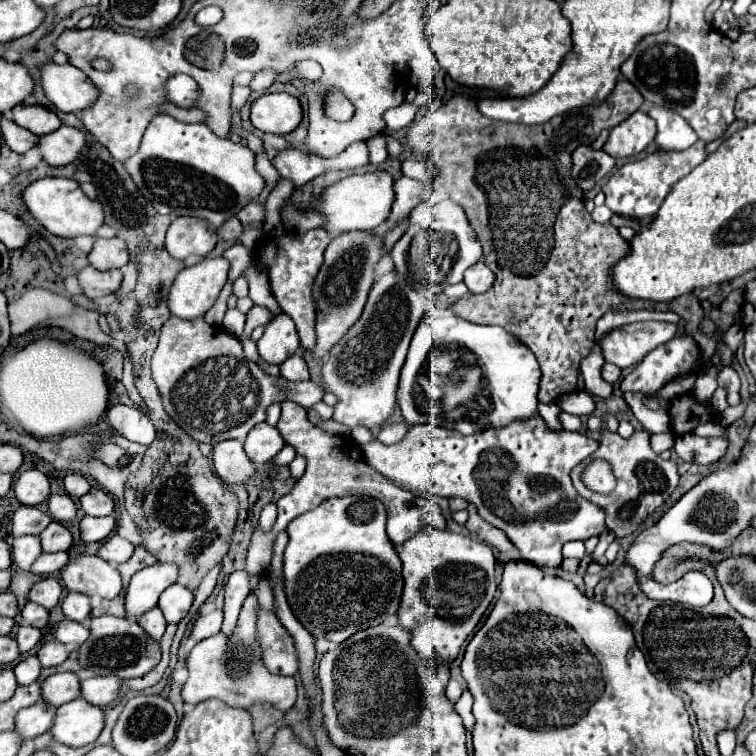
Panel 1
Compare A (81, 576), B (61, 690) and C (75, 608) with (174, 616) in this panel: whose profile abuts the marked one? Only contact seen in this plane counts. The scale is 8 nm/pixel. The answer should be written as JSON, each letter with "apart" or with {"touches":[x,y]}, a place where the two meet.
{"A":"apart","B":"apart","C":"apart"}

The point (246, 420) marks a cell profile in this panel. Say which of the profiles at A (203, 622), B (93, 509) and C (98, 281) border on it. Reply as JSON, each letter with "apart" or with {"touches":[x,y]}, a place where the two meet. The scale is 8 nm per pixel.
{"A":"apart","B":"apart","C":"apart"}

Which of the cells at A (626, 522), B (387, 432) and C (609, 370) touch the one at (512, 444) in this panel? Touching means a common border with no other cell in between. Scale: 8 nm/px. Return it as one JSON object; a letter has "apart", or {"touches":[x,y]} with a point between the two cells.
{"A":{"touches":[582,496]},"B":{"touches":[395,442]},"C":"apart"}

